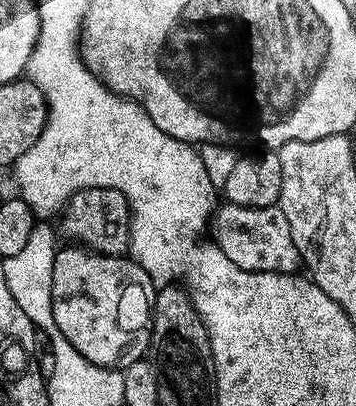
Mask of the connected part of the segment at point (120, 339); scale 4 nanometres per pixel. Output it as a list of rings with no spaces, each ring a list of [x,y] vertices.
[[[66,244],[54,255],[54,323],[76,352],[97,366],[123,371],[133,362],[143,361],[150,349],[155,293],[156,284],[148,272],[129,257],[96,254],[78,244]]]

